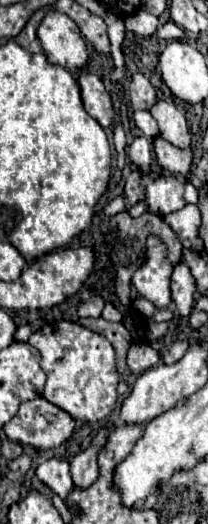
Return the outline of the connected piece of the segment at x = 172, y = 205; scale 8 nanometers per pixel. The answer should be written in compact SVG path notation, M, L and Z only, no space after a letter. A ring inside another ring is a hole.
M164 173L156 175L156 179L146 185L146 195L144 195L146 211L160 217L180 211L186 205L184 185L186 177L182 175L164 175Z

